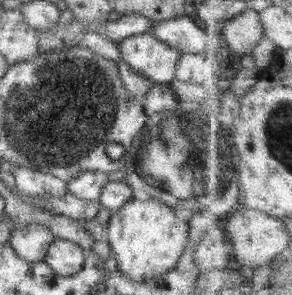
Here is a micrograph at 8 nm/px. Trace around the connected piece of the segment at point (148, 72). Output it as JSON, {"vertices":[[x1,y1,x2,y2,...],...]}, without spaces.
{"vertices":[[150,31,124,38,116,46,120,60,137,76,152,84,173,82,180,53,157,40]]}

